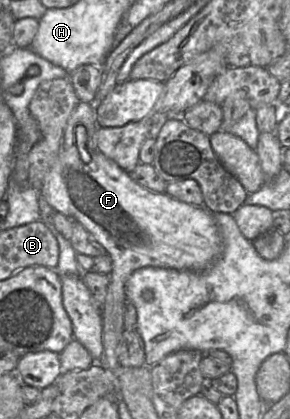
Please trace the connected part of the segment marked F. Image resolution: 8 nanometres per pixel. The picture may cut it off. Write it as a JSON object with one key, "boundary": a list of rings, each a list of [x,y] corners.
{"boundary":[[[76,145],[60,147],[56,161],[44,178],[41,195],[51,207],[80,223],[106,249],[112,260],[106,300],[102,309],[103,354],[100,365],[115,379],[120,370],[117,359],[117,346],[124,331],[126,305],[126,282],[130,275],[144,267],[159,267],[175,270],[201,271],[208,268],[218,257],[221,248],[221,235],[213,212],[202,206],[195,206],[170,197],[165,192],[155,193],[143,188],[131,179],[128,172],[99,151],[92,153],[92,160],[84,163]]]}

